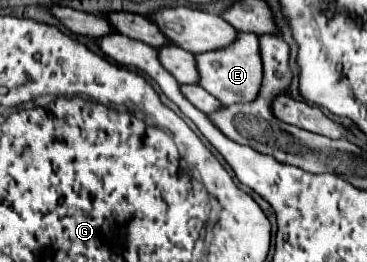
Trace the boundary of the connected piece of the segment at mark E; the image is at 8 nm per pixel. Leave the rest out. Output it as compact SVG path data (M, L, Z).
M238 32L238 40L230 44L230 48L222 48L218 52L202 52L196 54L196 68L198 68L198 86L218 98L224 106L250 102L256 98L260 82L262 82L262 60L258 52L258 36Z

